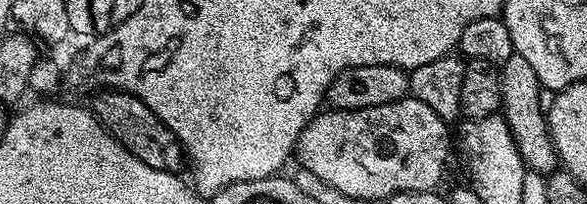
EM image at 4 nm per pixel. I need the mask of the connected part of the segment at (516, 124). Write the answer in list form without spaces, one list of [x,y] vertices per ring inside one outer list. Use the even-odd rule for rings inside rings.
[[[513,52],[510,61],[506,61],[499,68],[499,72],[502,85],[502,116],[509,125],[522,160],[531,170],[543,175],[551,174],[557,168],[558,156],[549,133],[544,105],[540,103],[542,88],[537,74],[531,64],[527,63],[526,57],[516,52]]]

